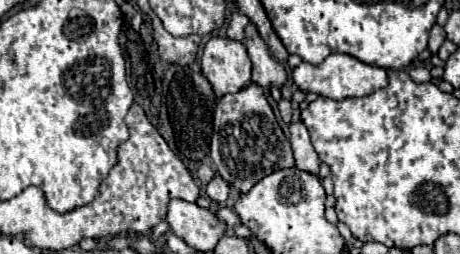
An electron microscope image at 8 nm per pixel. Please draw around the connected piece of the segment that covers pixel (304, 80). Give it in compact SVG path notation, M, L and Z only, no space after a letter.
M330 54L322 64L308 64L302 62L300 66L290 70L292 82L302 92L316 92L318 96L326 96L332 100L344 100L350 96L368 96L370 92L376 92L388 84L388 74L384 68L376 68L370 64L364 64L348 54Z

